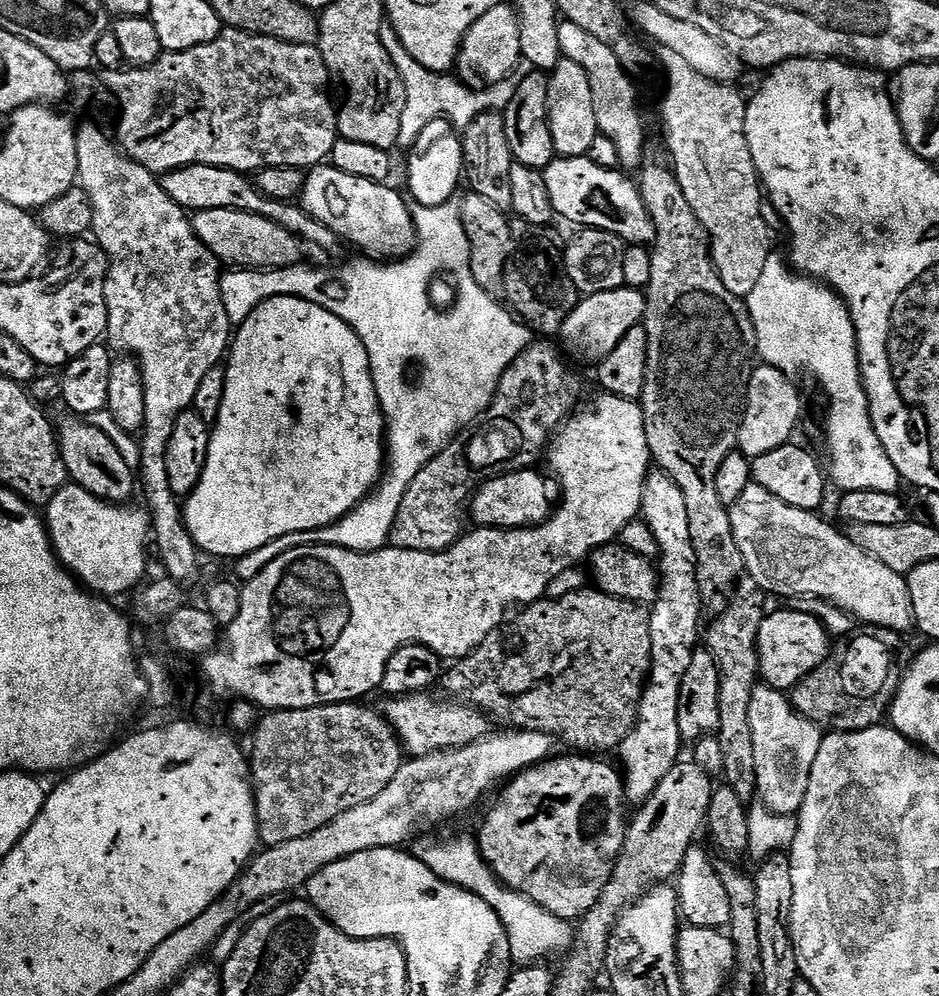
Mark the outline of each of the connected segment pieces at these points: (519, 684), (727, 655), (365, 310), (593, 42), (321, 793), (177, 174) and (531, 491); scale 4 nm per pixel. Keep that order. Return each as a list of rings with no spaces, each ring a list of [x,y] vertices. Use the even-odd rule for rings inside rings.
[[[588,586],[562,598],[538,600],[527,605],[523,612],[518,620],[522,642],[519,652],[500,662],[502,644],[497,635],[489,636],[470,655],[455,661],[443,673],[445,693],[515,729],[550,733],[559,739],[561,736],[572,747],[569,749],[584,754],[608,754],[604,752],[619,749],[636,724],[646,677],[652,668],[649,613],[630,600],[619,600]]]
[[[649,159],[647,163],[639,169],[638,183],[640,185],[640,193],[642,194],[642,202],[646,206],[648,216],[652,220],[652,225],[656,227],[656,238],[650,245],[652,253],[652,261],[650,262],[650,282],[646,289],[646,299],[644,302],[644,319],[642,326],[648,335],[648,369],[646,370],[646,378],[644,379],[644,394],[642,397],[642,407],[644,410],[644,421],[646,422],[646,442],[648,449],[652,451],[652,458],[655,467],[661,472],[665,472],[670,478],[674,478],[674,482],[678,482],[678,490],[682,490],[683,497],[686,498],[686,510],[690,518],[690,542],[694,546],[694,554],[696,555],[696,580],[700,583],[700,599],[703,607],[712,611],[712,617],[707,617],[706,627],[702,632],[702,644],[706,651],[713,658],[718,658],[718,672],[722,672],[726,662],[734,664],[746,664],[744,658],[748,656],[748,652],[754,658],[754,649],[756,649],[756,639],[758,638],[758,630],[762,626],[766,615],[766,608],[763,608],[765,593],[758,586],[758,582],[754,582],[754,578],[750,574],[750,570],[746,566],[746,562],[742,558],[742,550],[738,550],[738,542],[734,542],[734,530],[730,522],[729,505],[724,504],[718,496],[718,489],[715,485],[715,478],[718,475],[718,468],[722,465],[722,461],[731,452],[737,451],[738,445],[736,439],[740,433],[740,417],[744,410],[744,400],[748,397],[748,383],[752,377],[754,367],[754,357],[756,351],[756,335],[754,334],[754,322],[748,313],[748,305],[741,297],[730,294],[730,290],[726,290],[726,286],[722,282],[722,278],[716,272],[716,266],[712,262],[712,253],[708,243],[708,231],[702,226],[702,222],[698,218],[698,214],[694,214],[694,206],[690,206],[690,202],[686,202],[686,194],[682,194],[682,186],[678,182],[675,171],[667,163],[659,164],[658,161]]]
[[[449,202],[442,206],[434,206],[433,208],[417,207],[414,212],[414,219],[416,222],[416,243],[407,256],[398,260],[377,262],[371,258],[359,258],[360,260],[352,260],[349,264],[340,264],[337,268],[307,268],[307,263],[301,262],[294,268],[228,270],[225,271],[220,278],[222,306],[226,306],[226,314],[234,326],[244,324],[246,318],[250,318],[250,314],[263,300],[269,300],[275,296],[301,296],[304,300],[314,302],[318,306],[330,310],[330,314],[334,314],[338,318],[345,320],[358,334],[362,346],[366,346],[366,354],[370,358],[370,370],[374,378],[374,390],[378,394],[378,402],[380,403],[380,409],[384,415],[386,425],[386,467],[381,475],[379,484],[376,485],[373,492],[354,510],[347,512],[344,517],[336,521],[335,524],[331,524],[329,528],[323,529],[322,532],[325,541],[339,548],[349,548],[355,552],[376,552],[388,544],[388,535],[392,529],[392,517],[402,502],[402,494],[406,494],[406,486],[410,486],[410,482],[414,482],[414,474],[418,474],[418,470],[422,470],[422,466],[426,466],[426,462],[433,460],[437,452],[441,452],[445,446],[457,439],[459,432],[456,431],[458,431],[463,424],[474,423],[473,425],[475,425],[477,421],[487,413],[488,407],[492,405],[492,399],[496,396],[496,387],[499,386],[500,379],[503,378],[505,370],[511,366],[514,362],[514,358],[518,358],[518,354],[522,354],[522,350],[527,348],[534,340],[533,333],[527,324],[517,319],[503,303],[501,303],[502,305],[496,304],[497,297],[491,292],[482,290],[482,286],[478,286],[478,282],[474,282],[472,271],[468,268],[468,263],[470,262],[470,242],[466,238],[466,230],[460,217],[459,203]],[[444,272],[453,272],[453,274],[456,275],[456,280],[454,279],[454,299],[451,305],[445,309],[436,307],[430,299],[430,285],[433,279],[439,277],[441,274],[448,274]],[[412,364],[420,364],[420,373],[417,374],[416,381],[412,381],[411,378],[408,377],[408,371],[411,370]]]
[[[564,20],[558,30],[558,40],[563,59],[577,63],[589,76],[594,113],[597,114],[597,126],[599,131],[617,147],[619,163],[625,169],[639,169],[645,159],[644,116],[636,105],[636,88],[632,85],[635,83],[628,73],[622,70],[618,58],[614,58],[614,50],[610,50],[606,42],[598,42],[594,34],[586,34],[582,26],[574,26],[574,22]]]
[[[349,702],[346,704],[319,704],[317,708],[303,708],[302,710],[282,710],[268,712],[259,717],[259,723],[251,733],[252,752],[249,753],[249,775],[253,784],[253,792],[256,802],[256,820],[259,826],[259,841],[265,847],[281,845],[285,842],[294,842],[297,838],[306,838],[308,834],[314,834],[314,830],[322,830],[326,822],[334,822],[338,814],[346,814],[346,810],[354,810],[354,806],[362,806],[362,802],[370,802],[370,798],[378,798],[386,786],[390,786],[390,781],[394,779],[394,774],[398,774],[400,765],[406,759],[406,753],[400,740],[396,737],[396,731],[392,725],[384,719],[379,711],[372,708],[363,708],[363,703]]]
[[[191,164],[185,168],[175,168],[172,172],[163,173],[162,183],[166,194],[170,194],[170,198],[174,198],[174,202],[178,202],[178,206],[182,206],[189,213],[195,214],[215,208],[242,210],[278,222],[284,228],[296,233],[305,245],[313,244],[324,252],[332,252],[336,244],[338,245],[338,237],[324,224],[319,224],[309,212],[305,212],[299,203],[275,200],[262,194],[245,173],[209,164]]]
[[[530,467],[516,472],[502,472],[493,475],[493,480],[486,481],[481,488],[479,485],[470,501],[471,523],[481,528],[534,528],[543,524],[554,511],[558,488],[555,483],[548,484],[547,475],[544,477],[536,471],[535,467]]]

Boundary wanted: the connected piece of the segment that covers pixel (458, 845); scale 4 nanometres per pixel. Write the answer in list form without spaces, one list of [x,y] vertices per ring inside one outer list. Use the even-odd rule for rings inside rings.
[[[456,836],[453,840],[432,840],[420,849],[415,849],[414,854],[438,878],[450,882],[467,892],[473,892],[478,898],[490,906],[498,914],[502,926],[506,930],[506,938],[510,942],[510,954],[513,965],[522,968],[531,968],[539,965],[547,956],[556,956],[559,952],[567,953],[574,944],[574,928],[571,923],[538,906],[521,892],[506,887],[496,879],[492,867],[484,861],[480,853],[480,845],[475,839],[468,836]]]

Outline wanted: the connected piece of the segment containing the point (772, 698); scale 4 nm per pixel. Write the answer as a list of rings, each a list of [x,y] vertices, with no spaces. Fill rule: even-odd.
[[[763,682],[750,694],[750,734],[754,738],[754,770],[759,803],[771,812],[796,816],[804,805],[822,729],[793,706],[785,693]]]

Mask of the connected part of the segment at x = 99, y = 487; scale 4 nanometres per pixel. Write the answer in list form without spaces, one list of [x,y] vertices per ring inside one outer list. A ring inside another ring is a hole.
[[[68,418],[58,424],[58,443],[60,457],[68,471],[71,483],[90,490],[99,500],[108,500],[111,504],[126,504],[138,492],[138,476],[130,466],[126,466],[126,458],[118,454],[118,446],[95,428],[87,419]]]

